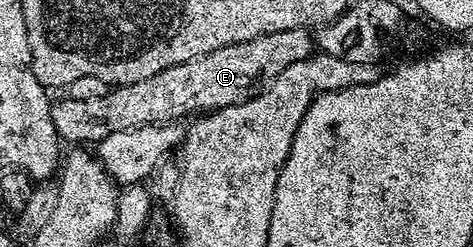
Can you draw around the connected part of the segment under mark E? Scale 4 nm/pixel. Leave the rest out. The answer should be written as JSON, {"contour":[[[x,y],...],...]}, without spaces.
{"contour":[[[309,29],[278,30],[274,34],[265,34],[250,42],[222,46],[222,50],[202,54],[202,58],[194,58],[190,62],[175,64],[162,70],[162,74],[154,74],[154,78],[113,87],[106,94],[102,94],[102,98],[89,98],[86,102],[82,102],[82,98],[61,98],[61,100],[56,98],[52,100],[52,117],[56,133],[60,135],[61,141],[68,143],[69,140],[69,145],[72,146],[92,143],[95,145],[118,130],[154,126],[155,124],[171,124],[183,121],[183,116],[188,116],[191,112],[206,114],[211,110],[241,104],[254,98],[261,88],[267,86],[274,78],[278,78],[278,74],[282,74],[282,70],[286,70],[286,66],[294,66],[294,62],[302,62],[307,56],[313,55],[313,52],[314,36]]]}

